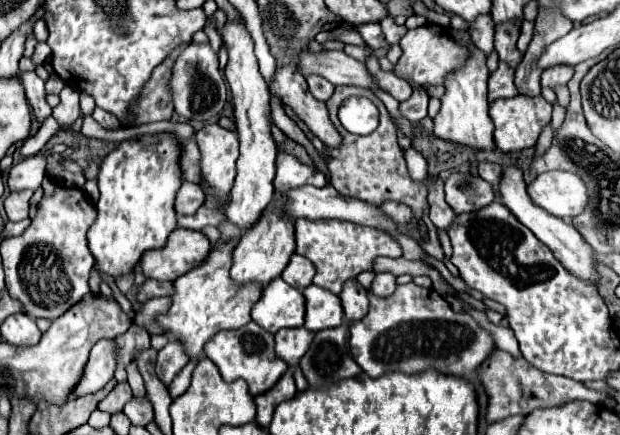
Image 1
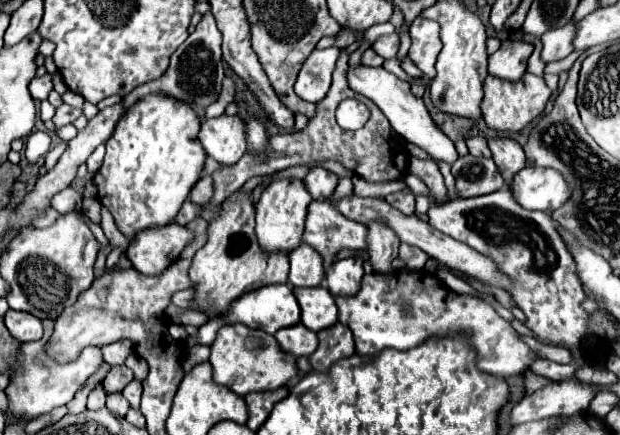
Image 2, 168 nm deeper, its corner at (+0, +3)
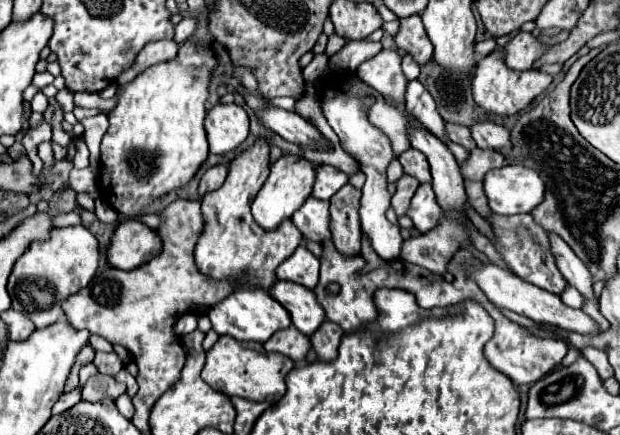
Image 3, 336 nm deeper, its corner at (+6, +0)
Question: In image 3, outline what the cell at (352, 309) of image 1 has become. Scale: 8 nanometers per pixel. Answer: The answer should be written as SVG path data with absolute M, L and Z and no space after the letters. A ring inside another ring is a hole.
M343 185L331 199L331 233L333 245L345 257L361 255L361 231L359 231L359 195L353 185Z

